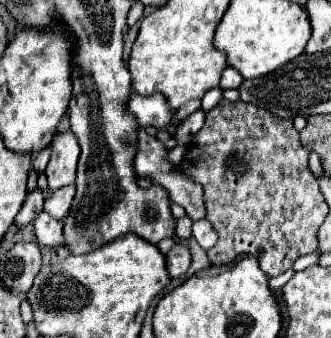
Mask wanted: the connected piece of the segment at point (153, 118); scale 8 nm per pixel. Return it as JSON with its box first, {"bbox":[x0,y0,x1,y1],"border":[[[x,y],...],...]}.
{"bbox":[127,92,173,130],"border":[[[133,92],[127,102],[127,110],[135,116],[139,128],[145,126],[153,126],[157,130],[169,128],[173,118],[173,112],[169,110],[169,106],[165,106],[165,98],[161,98],[159,94],[139,96]]]}

